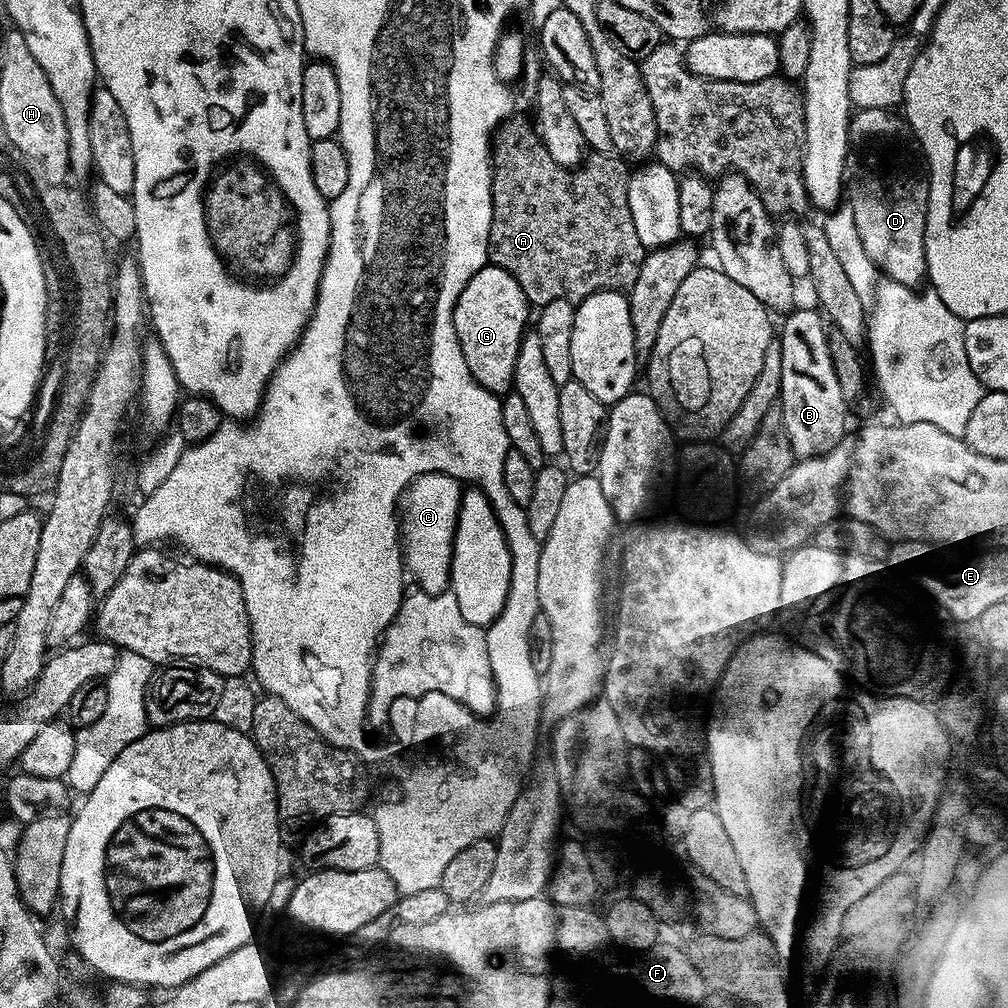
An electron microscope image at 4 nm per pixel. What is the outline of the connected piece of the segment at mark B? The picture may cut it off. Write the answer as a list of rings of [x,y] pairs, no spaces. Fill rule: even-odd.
[[[815,307],[800,308],[783,317],[784,325],[779,325],[778,339],[782,346],[782,386],[778,401],[778,415],[784,420],[784,429],[790,438],[793,457],[821,456],[826,454],[846,435],[850,406],[844,401],[842,386],[838,386],[838,374],[834,374],[834,362],[830,358],[828,345],[829,325],[825,317]]]

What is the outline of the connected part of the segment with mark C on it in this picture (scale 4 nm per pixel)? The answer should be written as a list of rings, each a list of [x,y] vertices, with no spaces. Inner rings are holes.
[[[441,472],[417,476],[402,497],[402,551],[407,571],[417,580],[419,591],[430,595],[449,591],[452,578],[452,540],[456,536],[456,523],[460,513],[461,481]]]

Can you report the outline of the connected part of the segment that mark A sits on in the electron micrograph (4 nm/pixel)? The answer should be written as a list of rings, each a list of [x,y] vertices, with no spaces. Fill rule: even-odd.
[[[520,115],[509,116],[492,137],[492,142],[500,142],[500,146],[498,156],[492,156],[489,261],[512,275],[532,306],[555,300],[579,302],[595,292],[624,292],[632,288],[638,270],[642,270],[646,249],[639,241],[627,201],[629,165],[619,155],[592,152],[573,169],[558,166],[550,158],[550,150],[540,140],[533,121]]]

